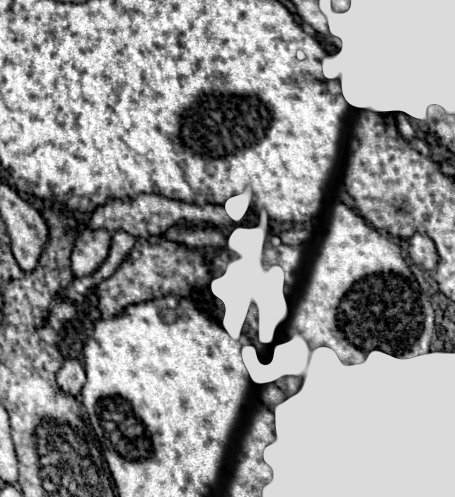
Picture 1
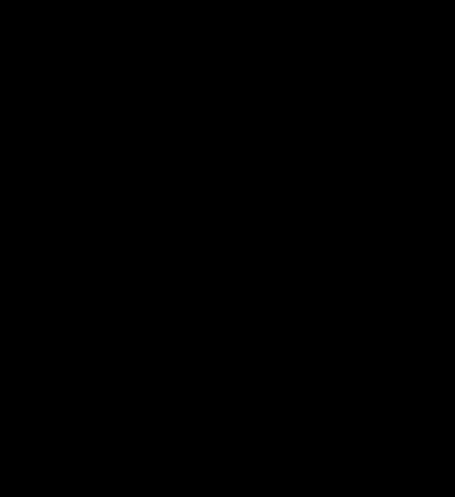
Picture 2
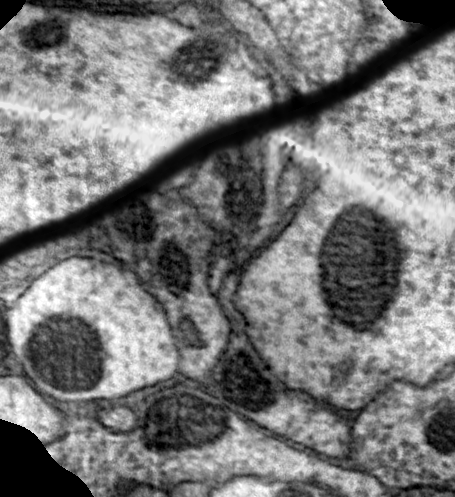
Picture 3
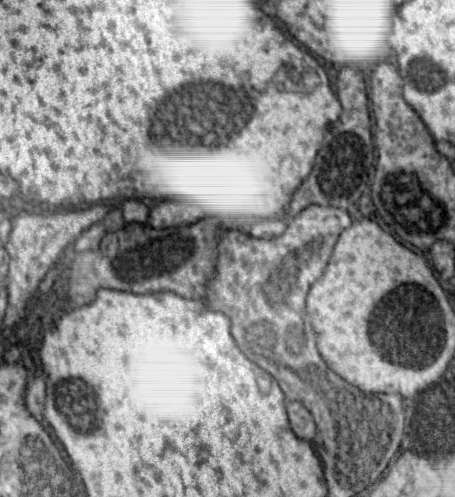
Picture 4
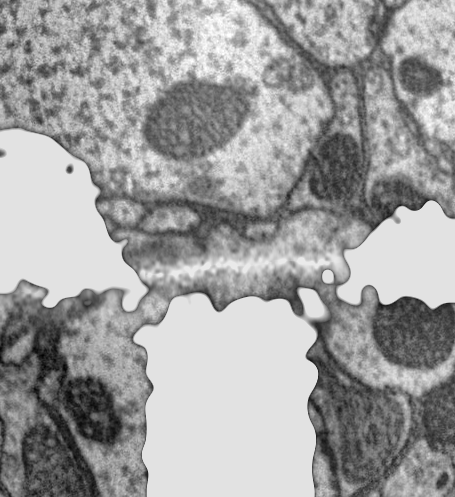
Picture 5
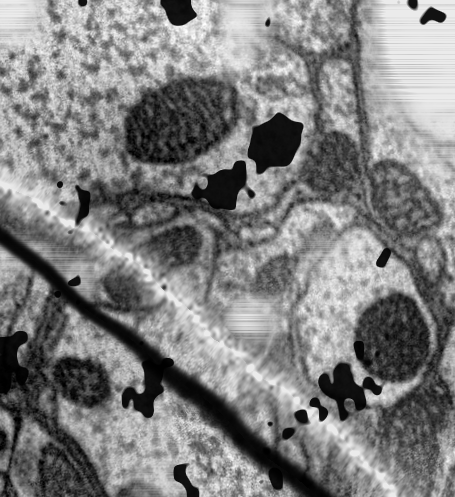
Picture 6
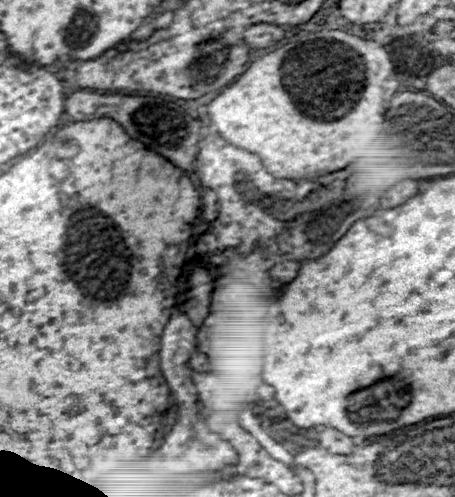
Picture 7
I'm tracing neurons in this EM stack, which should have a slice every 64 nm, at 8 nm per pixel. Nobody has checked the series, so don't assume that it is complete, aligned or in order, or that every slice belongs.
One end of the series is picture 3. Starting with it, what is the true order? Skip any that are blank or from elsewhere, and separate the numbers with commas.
3, 6, 4, 5, 7, 1

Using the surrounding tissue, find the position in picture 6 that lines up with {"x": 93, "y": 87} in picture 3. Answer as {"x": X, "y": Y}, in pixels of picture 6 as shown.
{"x": 163, "y": 434}

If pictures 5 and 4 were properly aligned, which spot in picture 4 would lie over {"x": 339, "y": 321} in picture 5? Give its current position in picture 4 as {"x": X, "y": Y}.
{"x": 331, "y": 322}

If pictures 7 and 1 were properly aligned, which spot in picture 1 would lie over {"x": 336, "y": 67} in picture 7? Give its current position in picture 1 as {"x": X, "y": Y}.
{"x": 395, "y": 327}

